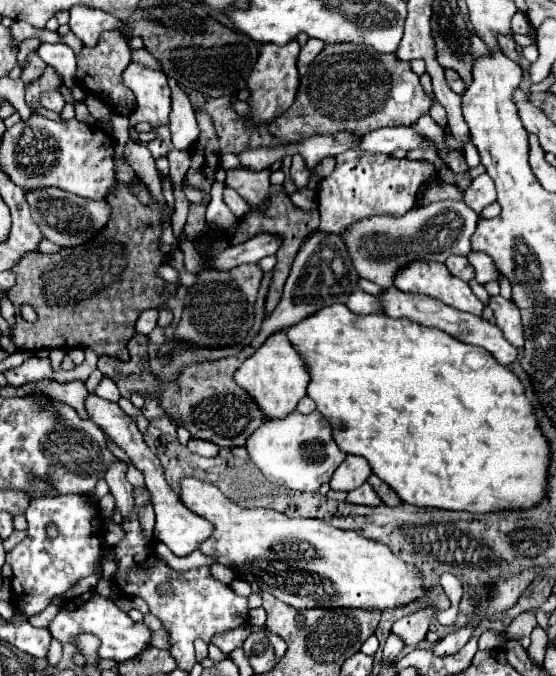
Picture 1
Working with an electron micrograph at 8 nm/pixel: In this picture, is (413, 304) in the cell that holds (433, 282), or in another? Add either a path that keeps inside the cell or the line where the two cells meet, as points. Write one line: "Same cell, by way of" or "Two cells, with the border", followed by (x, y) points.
Two cells, with the border (394, 286), (398, 287), (399, 291), (402, 291), (404, 294), (428, 296), (428, 298), (437, 299), (437, 301), (461, 311)

